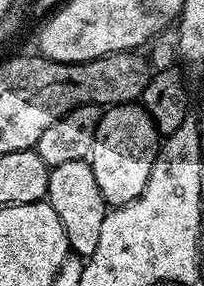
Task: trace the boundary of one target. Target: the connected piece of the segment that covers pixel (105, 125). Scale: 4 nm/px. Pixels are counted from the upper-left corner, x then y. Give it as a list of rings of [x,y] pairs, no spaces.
[[[142,104],[112,105],[102,110],[89,160],[93,167],[93,179],[97,179],[97,187],[101,189],[101,195],[108,206],[129,205],[139,198],[141,191],[145,191],[145,183],[149,179],[149,171],[153,171],[160,144],[161,135],[153,119],[143,110]]]

